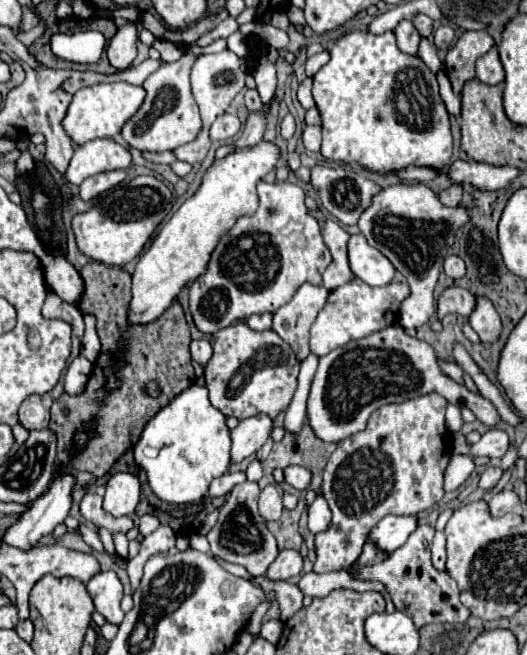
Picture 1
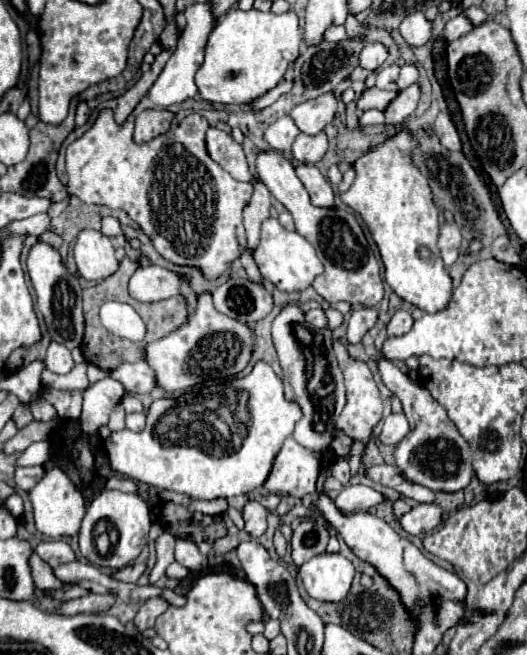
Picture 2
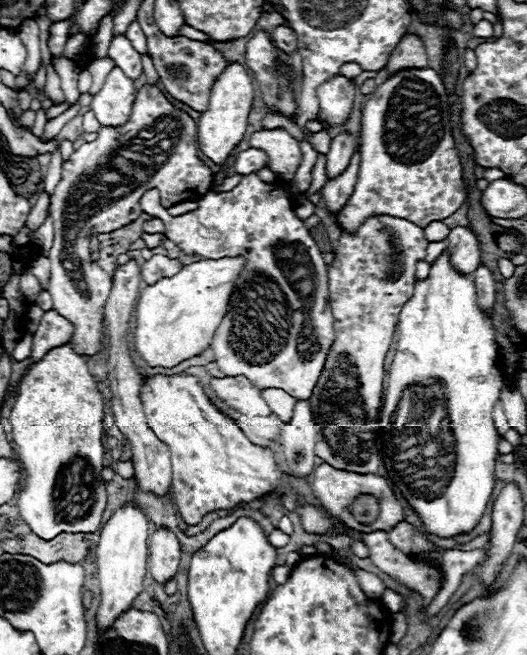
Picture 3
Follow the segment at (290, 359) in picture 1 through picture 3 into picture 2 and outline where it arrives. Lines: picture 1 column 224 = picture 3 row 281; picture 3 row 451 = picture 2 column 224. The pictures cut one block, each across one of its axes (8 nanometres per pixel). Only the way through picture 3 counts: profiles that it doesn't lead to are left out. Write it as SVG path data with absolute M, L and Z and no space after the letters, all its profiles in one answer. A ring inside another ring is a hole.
M202 292L198 296L196 312L190 314L190 322L186 322L184 326L180 326L164 338L150 342L146 346L146 360L156 372L158 386L162 386L168 392L176 392L192 388L206 380L230 378L242 372L248 366L252 352L254 332L242 322L236 322L216 312L212 306L212 296L208 292Z

